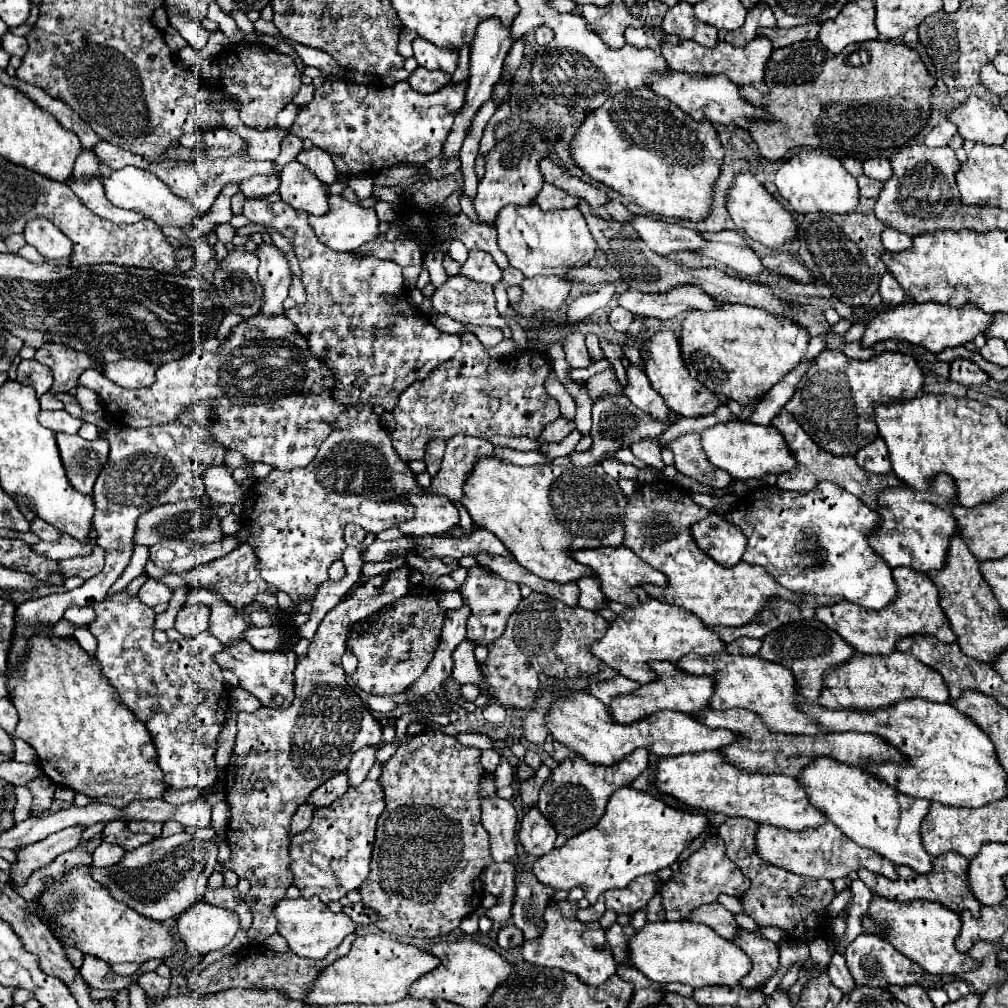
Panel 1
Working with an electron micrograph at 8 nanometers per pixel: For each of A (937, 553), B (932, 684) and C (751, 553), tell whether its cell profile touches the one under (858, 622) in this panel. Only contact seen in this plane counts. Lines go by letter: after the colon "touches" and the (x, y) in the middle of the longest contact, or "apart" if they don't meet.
A: touches (911, 568)
B: touches (876, 654)
C: touches (880, 608)

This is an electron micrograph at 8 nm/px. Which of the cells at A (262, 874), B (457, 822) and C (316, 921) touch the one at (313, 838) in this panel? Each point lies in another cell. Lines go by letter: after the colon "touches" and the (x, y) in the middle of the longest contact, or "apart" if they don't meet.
A: touches (289, 861)
B: touches (374, 832)
C: touches (315, 895)

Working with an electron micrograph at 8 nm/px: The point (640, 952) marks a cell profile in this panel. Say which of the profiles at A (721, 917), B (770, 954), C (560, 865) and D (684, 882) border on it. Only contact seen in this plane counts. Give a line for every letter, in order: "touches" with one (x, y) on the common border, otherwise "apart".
A: touches (711, 928)
B: touches (745, 954)
C: apart
D: touches (676, 920)

